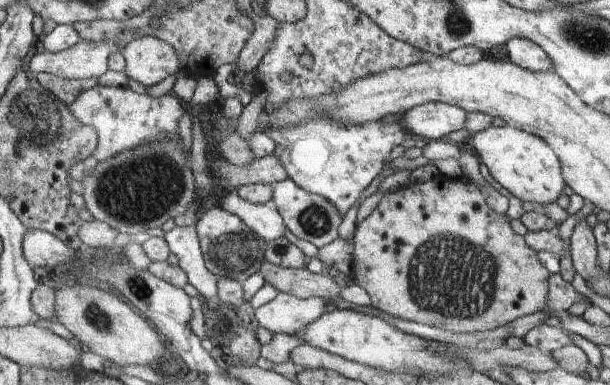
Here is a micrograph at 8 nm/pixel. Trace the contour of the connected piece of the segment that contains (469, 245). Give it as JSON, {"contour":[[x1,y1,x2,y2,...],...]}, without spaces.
{"contour":[[447,175,435,176,427,182,406,184,386,192,379,206,359,224,356,225,353,237,354,263,353,282,360,284,367,290,372,305,390,315,401,317,410,321,423,323,432,327,439,327,451,332,483,332,493,330,503,325,511,324,521,317,535,314,547,309,550,310,549,279,551,272,539,262,537,251,533,250,526,241,525,236,517,234,511,224,509,216,499,214,486,199,485,193,467,177,451,178]]}

